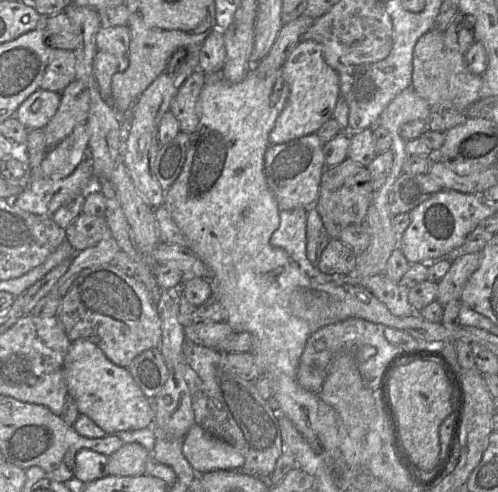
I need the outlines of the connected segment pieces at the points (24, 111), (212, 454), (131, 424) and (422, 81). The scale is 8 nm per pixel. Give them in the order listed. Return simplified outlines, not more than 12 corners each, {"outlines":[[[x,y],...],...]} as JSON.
{"outlines":[[[39,88],[14,117],[28,129],[44,129],[60,94]],[[194,424],[182,451],[198,474],[240,470],[233,446]],[[72,341],[63,374],[79,414],[107,434],[153,425],[128,369]],[[432,29],[413,50],[412,88],[432,109],[465,110],[482,76]]]}

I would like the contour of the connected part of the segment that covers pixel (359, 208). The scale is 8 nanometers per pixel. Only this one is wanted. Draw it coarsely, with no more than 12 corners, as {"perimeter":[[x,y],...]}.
{"perimeter":[[367,166],[326,167],[315,207],[329,237],[365,222],[374,193]]}

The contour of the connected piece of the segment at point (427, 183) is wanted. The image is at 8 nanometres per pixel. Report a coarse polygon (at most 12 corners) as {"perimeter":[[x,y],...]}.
{"perimeter":[[402,172],[391,214],[409,213],[442,190],[429,173]]}

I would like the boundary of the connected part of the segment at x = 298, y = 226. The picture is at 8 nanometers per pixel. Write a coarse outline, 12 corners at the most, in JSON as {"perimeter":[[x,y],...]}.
{"perimeter":[[305,208],[281,210],[270,238],[319,283],[347,276],[324,274],[306,253]]}

